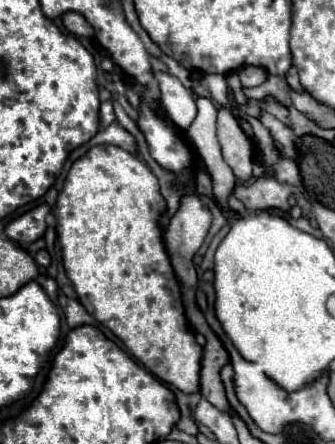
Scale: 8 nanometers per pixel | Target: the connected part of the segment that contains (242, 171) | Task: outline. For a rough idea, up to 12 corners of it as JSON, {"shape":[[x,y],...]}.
{"shape":[[218,110],[222,156],[236,180],[250,180],[256,144],[238,118]]}

